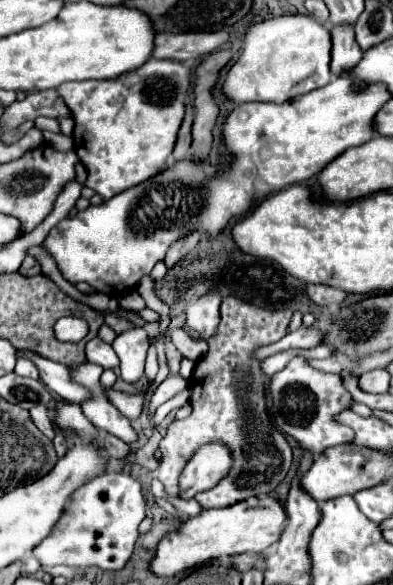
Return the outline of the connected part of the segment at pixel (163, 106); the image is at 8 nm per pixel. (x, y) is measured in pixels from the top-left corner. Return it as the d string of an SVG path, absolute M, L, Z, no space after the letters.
M149 58L141 68L127 72L115 80L89 80L89 82L63 82L57 86L59 96L63 96L65 106L71 110L75 128L73 142L79 160L87 168L87 186L101 194L105 200L115 194L139 186L169 166L169 156L173 152L179 126L185 116L185 106L189 102L191 68L177 60L157 60Z

